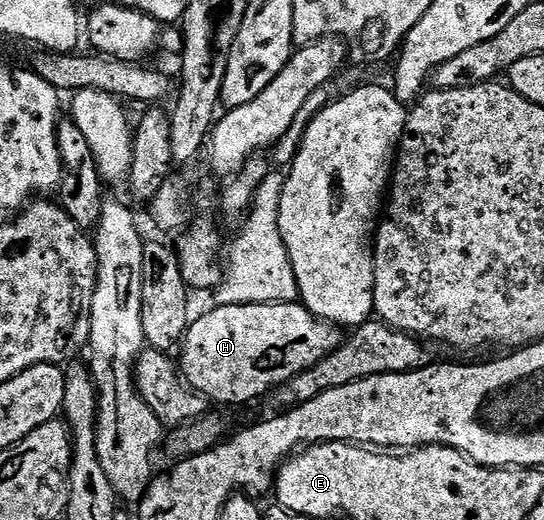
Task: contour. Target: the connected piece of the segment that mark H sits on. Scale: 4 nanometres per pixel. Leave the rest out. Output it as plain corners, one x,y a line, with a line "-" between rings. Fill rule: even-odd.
302,302
293,303
254,303
253,305
225,305
224,307
212,306
212,311
207,311
203,316
192,318
191,326
187,328
187,334
183,337
181,344
181,352
183,351
183,359
181,358
181,370
184,379
189,387
194,387
204,395
212,404
215,403
251,403
254,399
259,399
263,394
274,392
276,387
287,383
295,375
301,374
305,369
309,369
313,365
317,365
317,361
321,361
329,353
333,353
333,349
337,349
341,342
341,331
334,323
327,323
324,319
319,319
308,307
303,306

